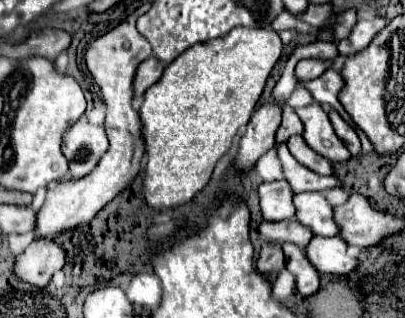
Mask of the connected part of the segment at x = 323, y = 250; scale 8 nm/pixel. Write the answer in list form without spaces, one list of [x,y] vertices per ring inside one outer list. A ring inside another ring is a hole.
[[[313,236],[305,246],[307,260],[321,274],[349,274],[357,260],[347,254],[347,244],[339,236]]]

